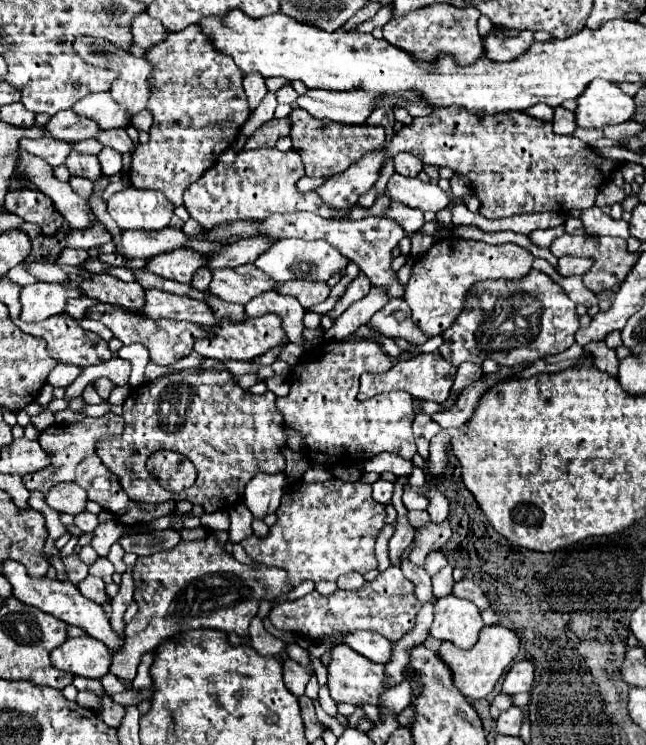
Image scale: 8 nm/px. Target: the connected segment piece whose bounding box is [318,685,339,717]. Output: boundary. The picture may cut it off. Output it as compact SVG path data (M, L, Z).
M327 685L320 687L318 701L323 710L331 717L336 717L339 714L337 711L337 704L331 698Z

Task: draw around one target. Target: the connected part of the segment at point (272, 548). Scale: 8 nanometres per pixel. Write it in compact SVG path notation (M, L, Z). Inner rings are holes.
M339 480L323 484L289 482L275 514L277 524L267 538L249 536L241 546L255 562L285 570L289 584L297 586L303 580L335 582L341 574L365 574L377 568L375 540L385 526L385 506L373 502L371 484L345 484Z

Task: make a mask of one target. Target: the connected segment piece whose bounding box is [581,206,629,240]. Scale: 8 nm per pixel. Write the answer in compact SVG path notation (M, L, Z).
M593 206L589 210L583 212L583 224L587 228L587 234L591 236L621 236L621 238L629 238L629 228L625 220L615 220L609 214L603 214L599 206Z

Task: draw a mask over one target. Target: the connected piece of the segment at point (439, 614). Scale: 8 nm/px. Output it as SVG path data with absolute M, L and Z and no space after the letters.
M453 594L435 602L435 622L431 636L437 640L449 640L459 648L471 648L483 628L481 612L473 602L461 600Z

